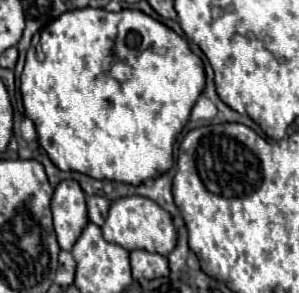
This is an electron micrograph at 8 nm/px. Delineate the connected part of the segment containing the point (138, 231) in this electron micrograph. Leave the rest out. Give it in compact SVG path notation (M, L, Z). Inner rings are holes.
M140 195L120 197L120 199L112 201L106 223L102 225L102 233L104 233L106 241L116 243L116 245L124 247L126 251L144 249L150 253L168 255L176 245L176 229L172 225L172 217L160 205L156 205L152 199L140 197Z

